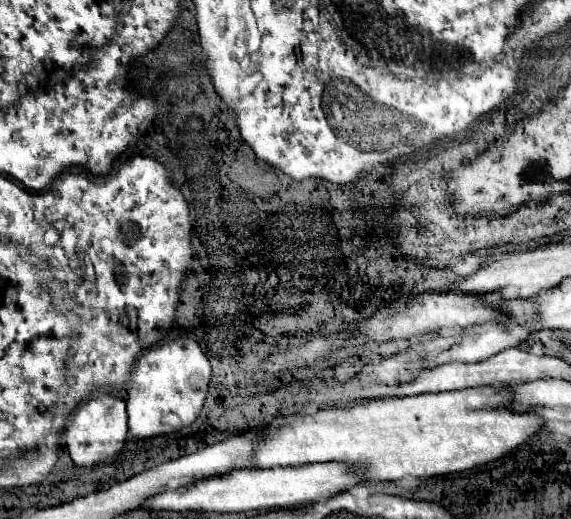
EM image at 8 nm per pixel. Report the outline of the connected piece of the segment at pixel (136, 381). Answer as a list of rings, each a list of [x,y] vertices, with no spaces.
[[[174,338],[142,350],[132,372],[126,400],[128,436],[144,440],[190,426],[206,400],[210,374],[212,368],[208,358],[198,342],[190,338]]]

